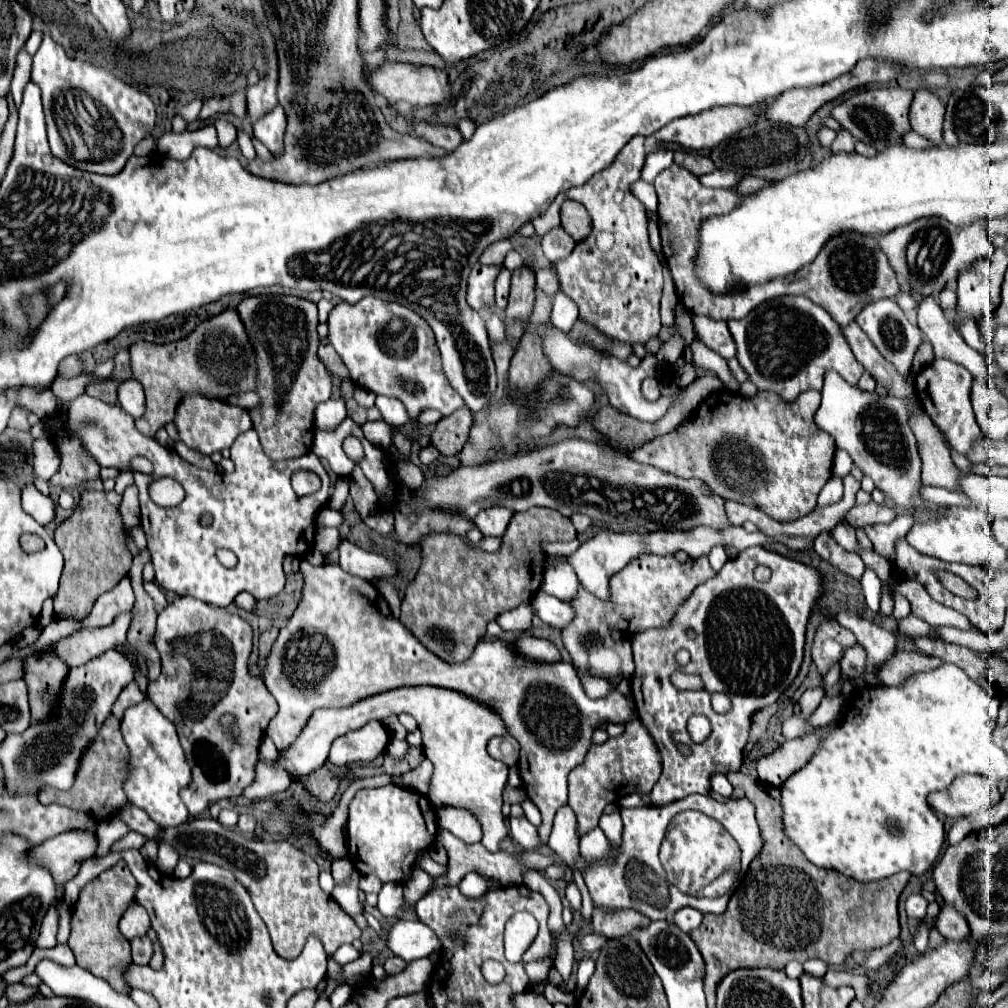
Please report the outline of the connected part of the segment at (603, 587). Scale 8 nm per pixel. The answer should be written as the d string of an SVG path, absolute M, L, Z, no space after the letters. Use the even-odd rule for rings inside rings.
M737 526L731 528L727 532L711 532L711 528L695 528L695 532L669 532L669 530L657 530L657 532L647 532L647 534L619 534L619 532L611 532L611 530L603 530L599 534L595 534L593 538L585 540L579 550L573 556L567 556L568 562L573 564L579 582L595 596L607 596L607 586L613 574L621 572L629 562L633 562L635 558L639 558L641 554L657 554L657 556L665 556L674 554L678 550L685 551L690 557L698 558L702 555L708 555L713 546L723 546L737 548L739 552L749 548L749 546L767 546L767 544L785 544L789 550L793 552L813 552L813 540L815 538L787 538L787 536L779 536L779 538L769 538L761 532L757 534L749 534L745 528Z

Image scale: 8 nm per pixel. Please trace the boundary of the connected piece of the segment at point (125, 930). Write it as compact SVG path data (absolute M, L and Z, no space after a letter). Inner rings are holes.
M131 904L127 912L123 914L123 920L119 922L119 930L127 940L133 940L137 936L145 936L149 930L149 916L145 908Z

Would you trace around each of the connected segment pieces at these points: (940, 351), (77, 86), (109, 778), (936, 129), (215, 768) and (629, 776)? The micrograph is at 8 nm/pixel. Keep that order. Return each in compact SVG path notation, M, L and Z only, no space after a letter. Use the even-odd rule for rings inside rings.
M921 300L917 326L933 346L935 358L953 360L955 364L967 368L973 374L973 378L989 382L989 370L985 358L977 350L967 346L961 334L955 328L951 328L947 316L943 314L941 306L935 300Z
M49 36L41 40L33 56L31 80L35 80L43 92L51 152L75 168L107 176L119 172L133 154L133 148L147 138L155 126L155 106L147 94L121 82L105 66L67 58L65 50Z
M109 714L105 722L101 724L101 730L93 738L93 742L87 746L87 750L81 754L79 768L75 774L75 782L67 792L61 792L51 786L43 786L39 792L41 804L63 804L81 812L87 812L99 820L111 818L123 804L127 804L127 798L123 796L123 760L127 758L127 746L123 744L121 732L119 732L119 720Z
M927 90L915 92L915 98L909 108L911 128L917 134L931 140L935 146L939 146L943 142L943 136L941 136L943 114L945 114L945 106L935 94L931 94Z
M191 596L177 598L157 618L155 646L161 654L163 670L155 682L149 682L147 698L177 726L185 758L193 770L191 788L181 792L181 800L191 816L199 816L217 800L241 796L243 790L255 780L259 738L263 738L271 718L277 714L277 702L271 692L267 698L263 680L251 676L247 670L247 660L253 648L253 628L241 616L229 614L225 608L205 604ZM193 634L197 634L197 642L189 646L189 668L197 674L193 674L193 678L189 676L187 680L195 682L181 682L181 696L175 698L171 708L169 672L187 672L187 636ZM223 714L235 716L233 732L237 742L233 742L233 738L221 728L219 718Z
M639 718L625 724L625 734L609 738L605 744L591 746L583 764L569 774L569 806L577 816L577 834L585 836L597 828L601 812L607 804L619 802L623 796L639 792L647 794L661 776L661 760L647 728Z

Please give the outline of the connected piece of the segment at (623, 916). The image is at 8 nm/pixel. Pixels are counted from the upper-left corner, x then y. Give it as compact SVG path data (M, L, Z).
M593 910L593 930L607 940L619 938L629 934L635 928L641 928L643 924L649 924L649 918L639 914L637 910L615 910L615 912L601 912Z

